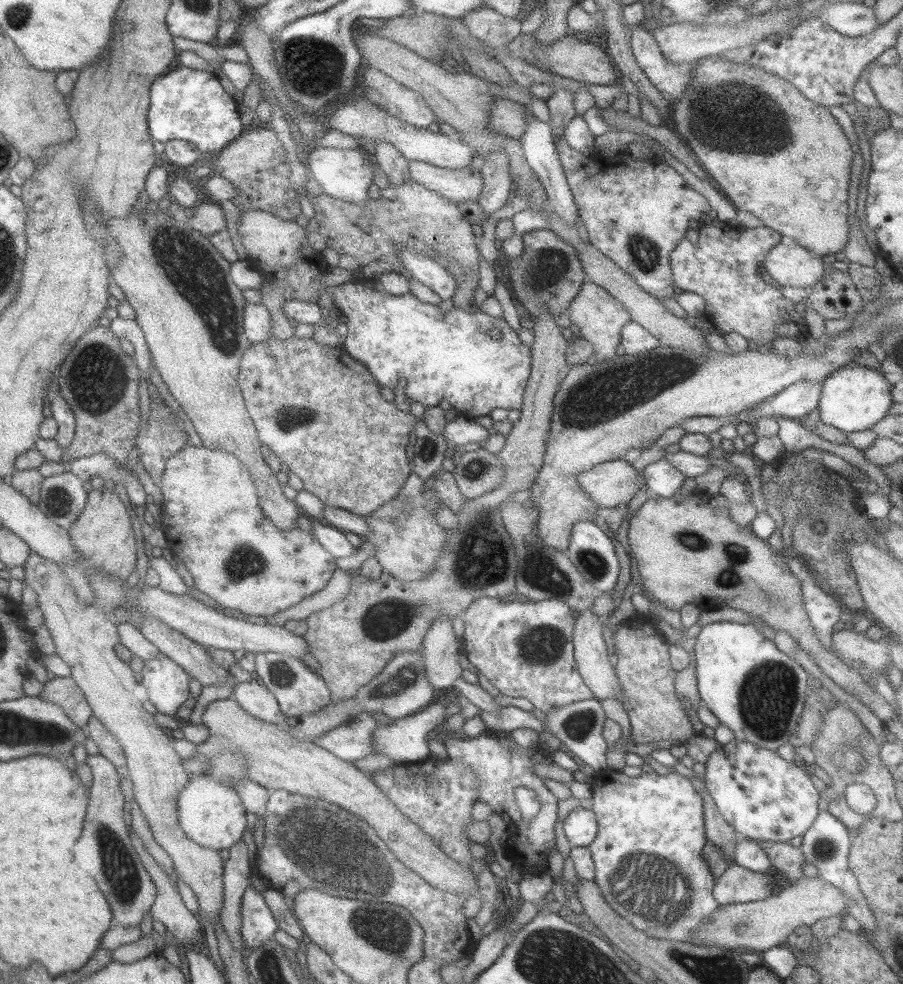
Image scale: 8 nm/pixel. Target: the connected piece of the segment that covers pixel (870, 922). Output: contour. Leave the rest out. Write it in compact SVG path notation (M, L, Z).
M830 810L819 811L816 820L802 837L800 849L804 853L805 862L816 866L818 876L836 886L838 890L842 890L842 894L848 898L848 914L859 921L861 931L868 937L872 936L877 931L877 920L872 909L868 906L866 898L862 896L857 876L848 865L848 853L850 852L852 837L848 835L847 826L842 824L840 819L836 818Z

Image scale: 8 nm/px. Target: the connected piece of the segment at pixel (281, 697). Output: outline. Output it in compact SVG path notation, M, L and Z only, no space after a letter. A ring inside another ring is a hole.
M256 653L255 658L258 681L276 697L280 710L286 717L310 714L331 702L331 693L326 682L316 670L301 660L280 653Z

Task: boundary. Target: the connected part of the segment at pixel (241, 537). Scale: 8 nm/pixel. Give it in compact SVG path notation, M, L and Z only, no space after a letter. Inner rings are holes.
M184 445L167 460L160 490L164 498L159 526L193 576L195 588L216 600L220 608L234 609L245 616L274 617L323 589L337 569L337 558L311 532L298 527L279 529L264 514L249 469L229 452Z

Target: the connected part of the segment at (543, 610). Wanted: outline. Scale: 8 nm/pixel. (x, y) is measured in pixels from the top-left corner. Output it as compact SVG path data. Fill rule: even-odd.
M482 597L472 602L461 619L465 623L466 659L476 666L502 696L526 698L542 712L594 698L577 668L574 655L576 612L561 599L522 603Z

